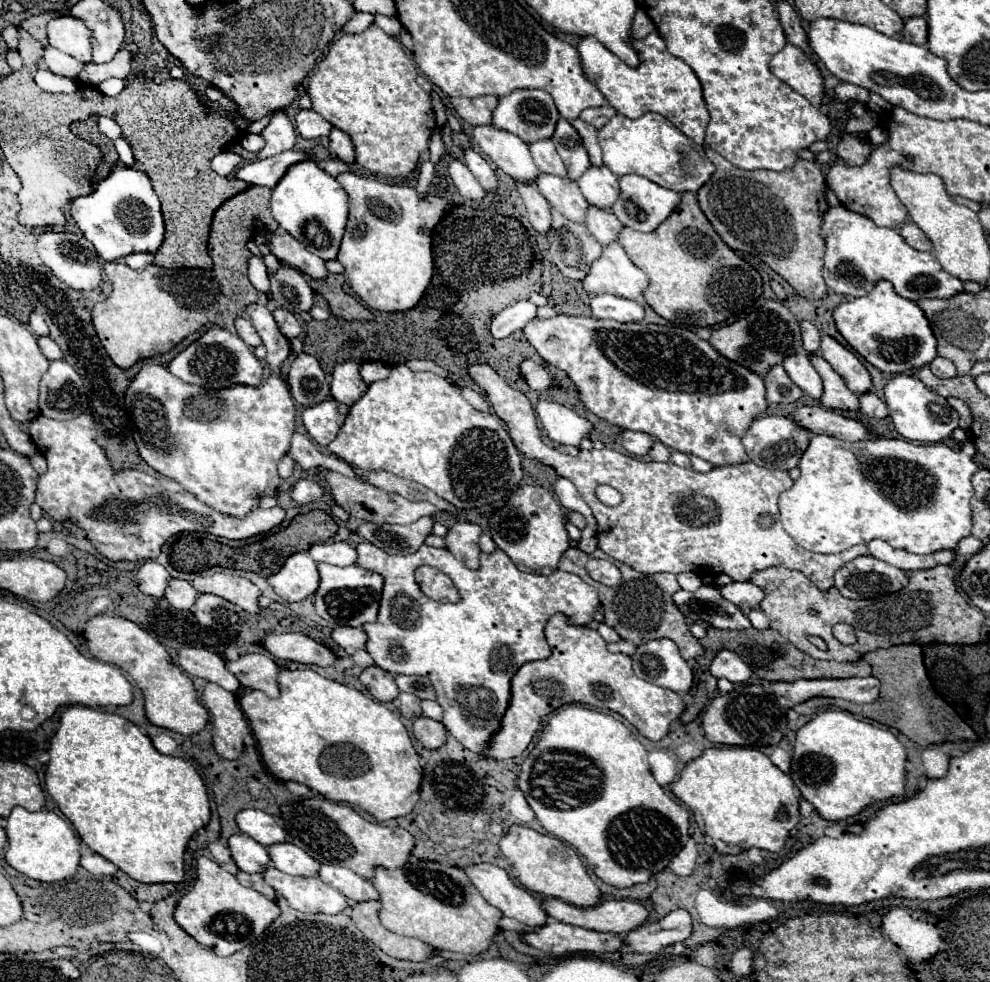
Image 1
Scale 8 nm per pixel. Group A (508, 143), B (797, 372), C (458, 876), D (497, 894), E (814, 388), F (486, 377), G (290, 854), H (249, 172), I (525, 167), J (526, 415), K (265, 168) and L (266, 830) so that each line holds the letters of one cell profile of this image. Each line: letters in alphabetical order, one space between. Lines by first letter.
A I
B E
C
D
F J
G
H K
L

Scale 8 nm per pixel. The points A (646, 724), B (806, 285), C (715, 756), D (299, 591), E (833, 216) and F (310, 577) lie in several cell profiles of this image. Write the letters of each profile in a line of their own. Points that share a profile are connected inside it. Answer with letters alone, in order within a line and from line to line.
A
B
C
D F
E

